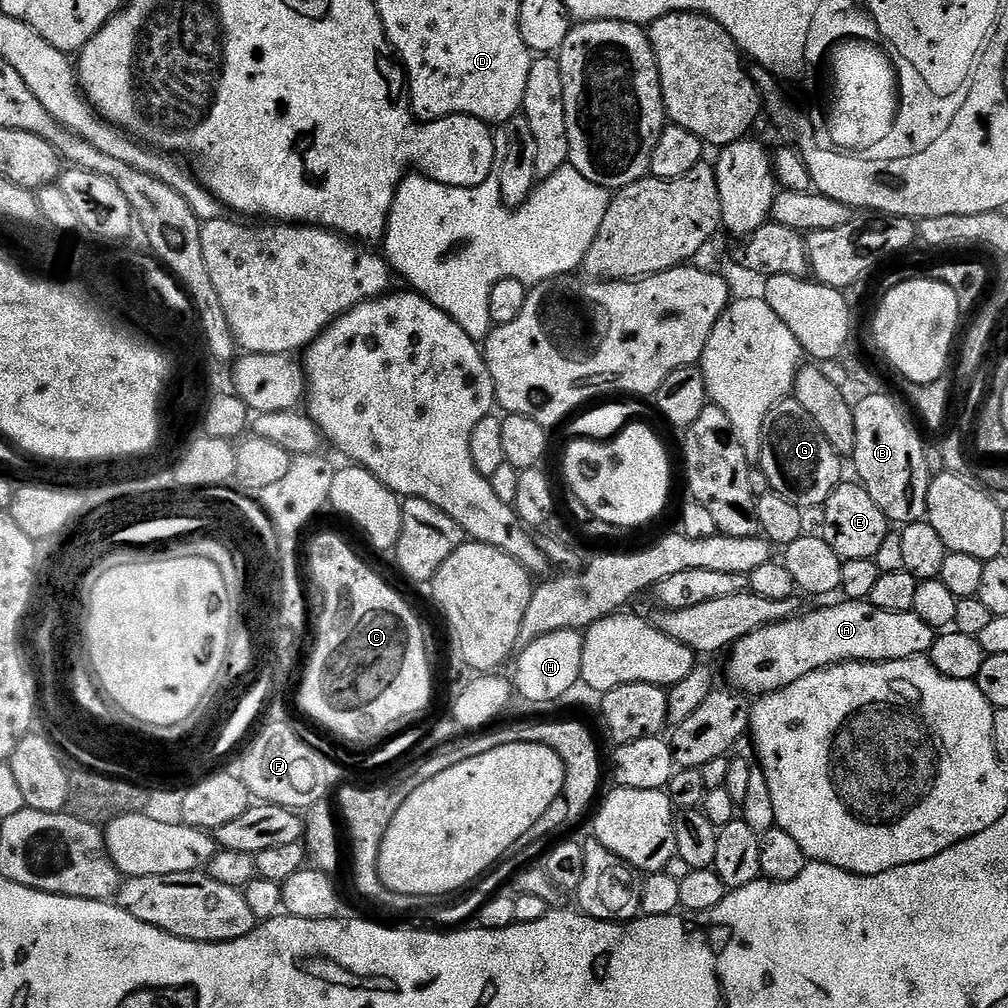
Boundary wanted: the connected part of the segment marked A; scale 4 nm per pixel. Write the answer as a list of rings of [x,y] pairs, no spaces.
[[[844,598],[841,604],[828,604],[825,608],[806,612],[790,620],[767,624],[733,644],[730,649],[732,658],[728,662],[728,676],[733,681],[729,681],[745,693],[767,694],[790,686],[819,668],[828,668],[832,664],[849,660],[908,660],[911,656],[924,656],[931,653],[932,644],[938,635],[937,629],[926,623],[915,610],[899,612],[879,608],[868,598]]]

